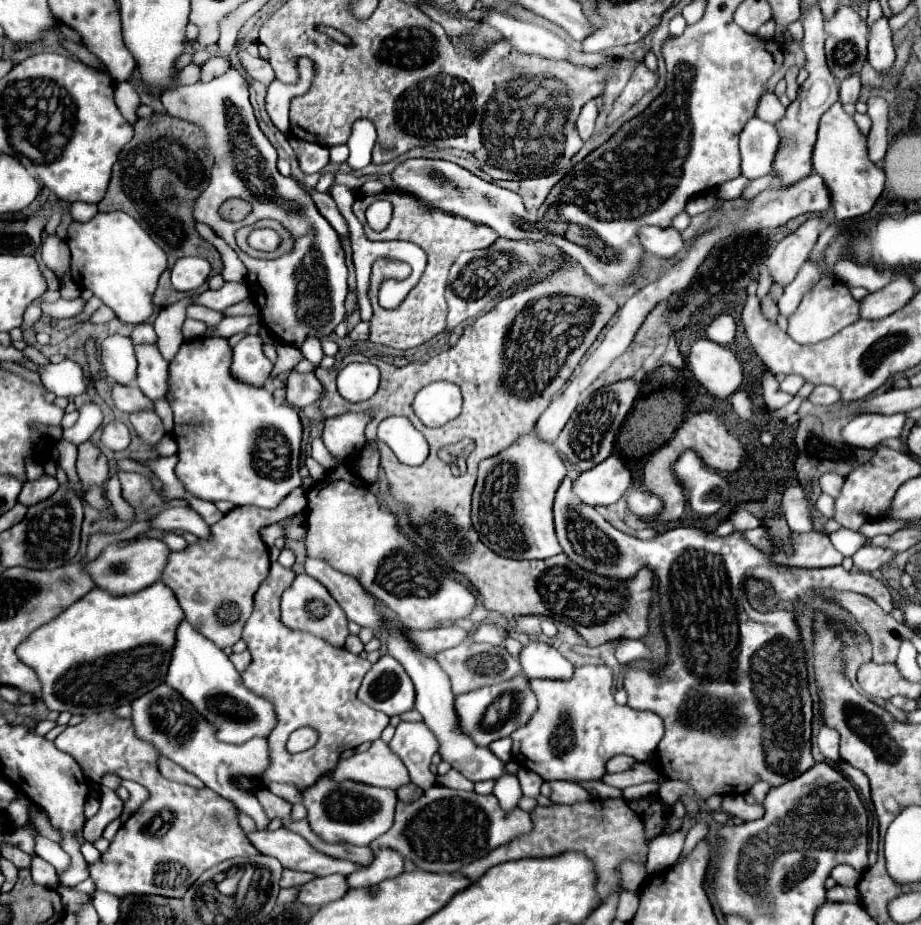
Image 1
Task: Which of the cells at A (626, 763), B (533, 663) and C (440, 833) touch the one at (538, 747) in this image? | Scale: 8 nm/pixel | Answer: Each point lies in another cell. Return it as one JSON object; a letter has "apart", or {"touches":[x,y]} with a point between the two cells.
{"A":{"touches":[618,755]},"B":{"touches":[554,679]},"C":"apart"}

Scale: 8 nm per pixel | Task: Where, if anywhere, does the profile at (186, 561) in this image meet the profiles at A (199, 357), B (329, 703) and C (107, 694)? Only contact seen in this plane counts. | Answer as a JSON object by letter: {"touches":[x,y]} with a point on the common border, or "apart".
{"A":{"touches":[268,507]},"B":{"touches":[253,599]},"C":{"touches":[175,596]}}

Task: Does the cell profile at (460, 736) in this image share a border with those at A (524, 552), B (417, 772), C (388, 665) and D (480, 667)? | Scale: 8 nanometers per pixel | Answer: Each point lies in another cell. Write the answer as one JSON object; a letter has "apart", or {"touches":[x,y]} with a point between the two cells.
{"A":"apart","B":{"touches":[432,734]},"C":{"touches":[407,675]},"D":{"touches":[447,677]}}

